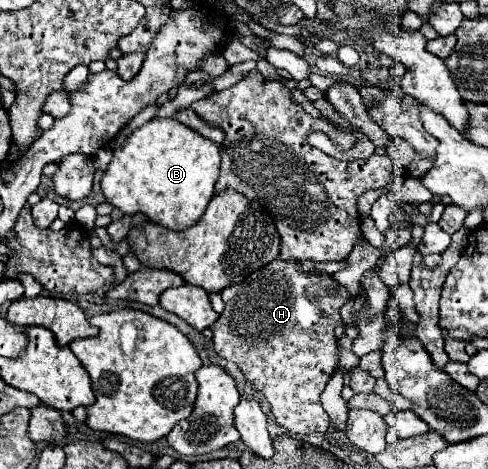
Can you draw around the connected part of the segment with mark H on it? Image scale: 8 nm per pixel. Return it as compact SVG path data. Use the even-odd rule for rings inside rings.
M273 259L259 271L253 271L243 283L227 287L221 297L225 303L223 313L213 323L213 349L219 357L233 361L253 387L267 399L275 423L289 433L325 433L329 429L329 417L321 407L321 393L337 371L339 351L335 327L341 325L339 309L345 305L345 295L327 293L329 281L325 275L307 275L297 261Z

